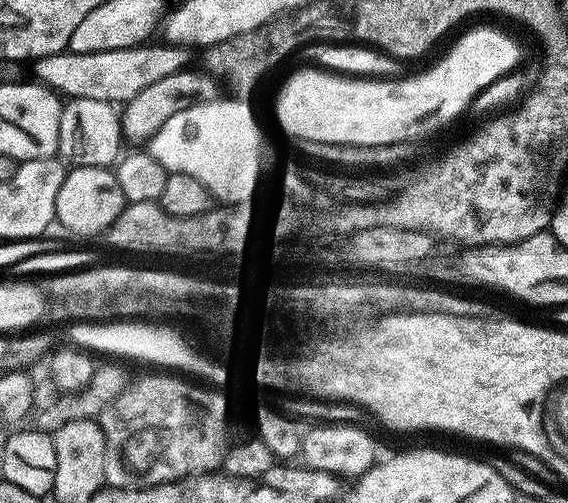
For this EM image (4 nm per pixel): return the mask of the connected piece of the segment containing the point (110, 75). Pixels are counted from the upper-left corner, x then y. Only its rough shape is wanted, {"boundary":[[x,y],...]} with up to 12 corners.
{"boundary":[[142,44],[36,59],[69,98],[124,104],[186,69],[188,47]]}

